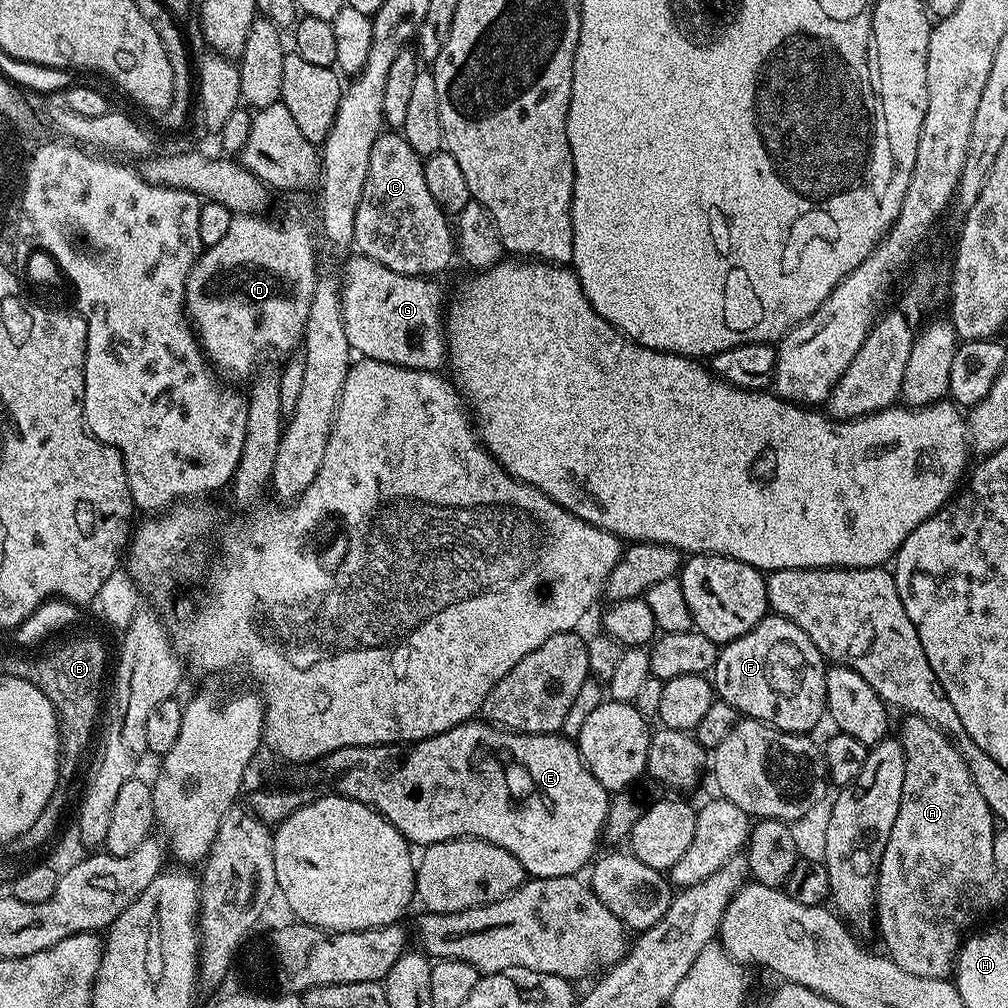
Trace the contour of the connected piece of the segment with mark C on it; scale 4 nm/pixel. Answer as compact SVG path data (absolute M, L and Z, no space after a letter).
M381 131L380 137L374 142L374 148L370 150L370 168L366 170L362 200L358 202L357 213L354 214L354 244L359 255L374 258L374 262L382 262L382 266L407 276L435 277L435 272L446 271L448 263L452 258L454 260L453 225L438 202L430 198L422 157L412 149L410 142L404 140L399 131Z

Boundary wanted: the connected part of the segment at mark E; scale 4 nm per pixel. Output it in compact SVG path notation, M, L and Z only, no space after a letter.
M473 718L437 736L415 741L409 748L412 748L409 752L399 752L401 749L394 744L339 748L321 758L318 767L297 767L300 768L296 772L300 779L297 781L308 782L319 776L333 780L339 795L369 804L381 812L412 846L465 838L485 840L502 846L502 850L510 850L532 878L574 876L593 863L596 843L601 843L608 822L610 793L590 774L579 747L569 737L509 731Z

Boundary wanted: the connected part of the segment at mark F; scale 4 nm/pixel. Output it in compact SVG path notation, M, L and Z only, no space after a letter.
M769 614L749 632L719 649L710 679L715 695L741 717L789 734L808 734L826 716L828 670L818 646L797 624Z

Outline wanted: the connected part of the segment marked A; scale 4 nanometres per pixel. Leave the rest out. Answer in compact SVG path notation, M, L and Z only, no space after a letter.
M905 715L903 717L904 725L900 728L900 733L898 733L898 739L902 747L904 747L904 761L906 762L906 782L902 782L902 802L898 806L898 818L894 818L894 830L890 830L890 842L886 842L886 850L884 851L884 863L881 867L880 873L878 874L878 887L876 888L876 907L874 909L874 920L878 925L878 932L880 928L880 936L884 939L883 951L886 953L888 959L893 960L898 966L902 966L902 970L906 970L906 974L918 974L918 978L938 978L939 980L951 977L953 975L954 969L956 967L956 958L960 955L960 946L964 943L966 937L969 935L971 926L975 920L980 920L983 918L987 912L992 912L1000 903L1004 900L1004 888L1006 888L1005 881L1000 879L998 870L994 866L994 862L991 858L986 859L986 853L991 854L994 850L994 838L997 834L997 829L995 827L988 828L991 824L994 824L994 817L990 806L986 806L986 798L982 798L982 794L978 790L978 786L974 786L974 778L970 778L970 770L968 769L968 762L962 758L962 754L957 750L956 745L952 743L948 733L938 730L929 722L929 720L923 720L920 716L909 716Z

